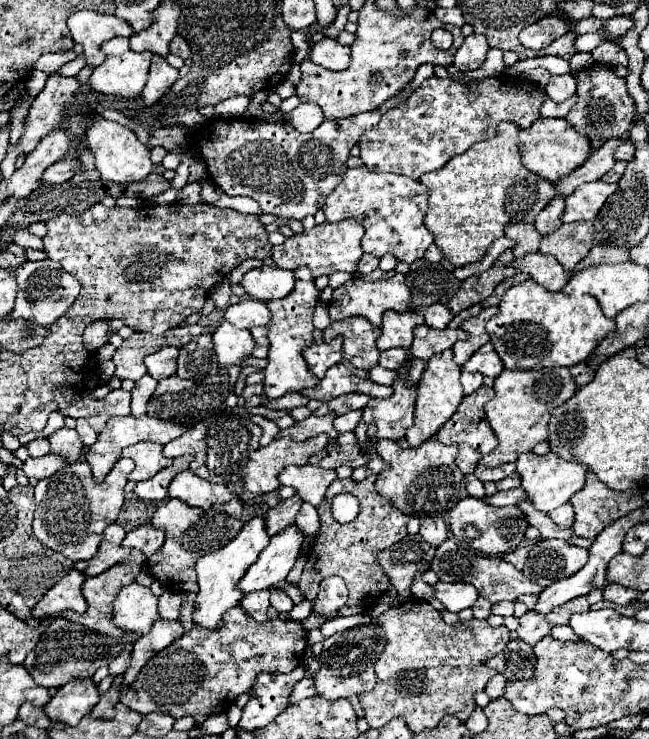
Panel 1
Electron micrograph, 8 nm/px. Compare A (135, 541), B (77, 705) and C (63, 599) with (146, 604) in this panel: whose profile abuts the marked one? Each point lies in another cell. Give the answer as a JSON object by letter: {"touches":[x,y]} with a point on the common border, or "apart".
{"A":"apart","B":"apart","C":"apart"}

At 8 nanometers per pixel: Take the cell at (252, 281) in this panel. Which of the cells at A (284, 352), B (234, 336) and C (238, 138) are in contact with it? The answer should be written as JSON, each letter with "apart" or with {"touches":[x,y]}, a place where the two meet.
{"A":{"touches":[289,293]},"B":"apart","C":"apart"}

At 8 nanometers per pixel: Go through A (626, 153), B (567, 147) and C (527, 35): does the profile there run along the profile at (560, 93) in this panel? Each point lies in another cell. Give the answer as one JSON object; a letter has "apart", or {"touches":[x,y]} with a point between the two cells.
{"A":"apart","B":"apart","C":"apart"}

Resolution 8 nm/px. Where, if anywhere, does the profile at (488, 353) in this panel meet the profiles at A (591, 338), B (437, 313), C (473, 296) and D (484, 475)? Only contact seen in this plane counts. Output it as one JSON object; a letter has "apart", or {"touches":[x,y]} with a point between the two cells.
{"A":{"touches":[497,354]},"B":"apart","C":"apart","D":"apart"}

